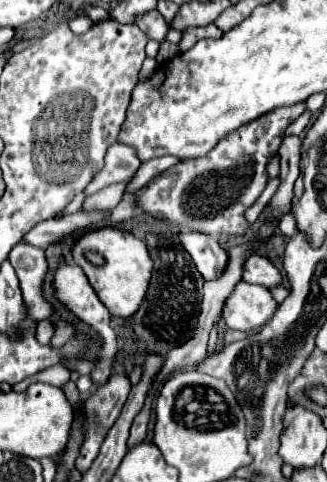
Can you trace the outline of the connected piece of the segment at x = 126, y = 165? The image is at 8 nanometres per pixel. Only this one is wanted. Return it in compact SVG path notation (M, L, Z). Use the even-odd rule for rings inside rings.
M113 143L105 155L105 167L99 173L95 173L93 181L85 189L85 195L97 193L99 189L113 185L113 183L129 181L133 173L139 169L139 165L141 161L135 157L135 149L123 143Z

